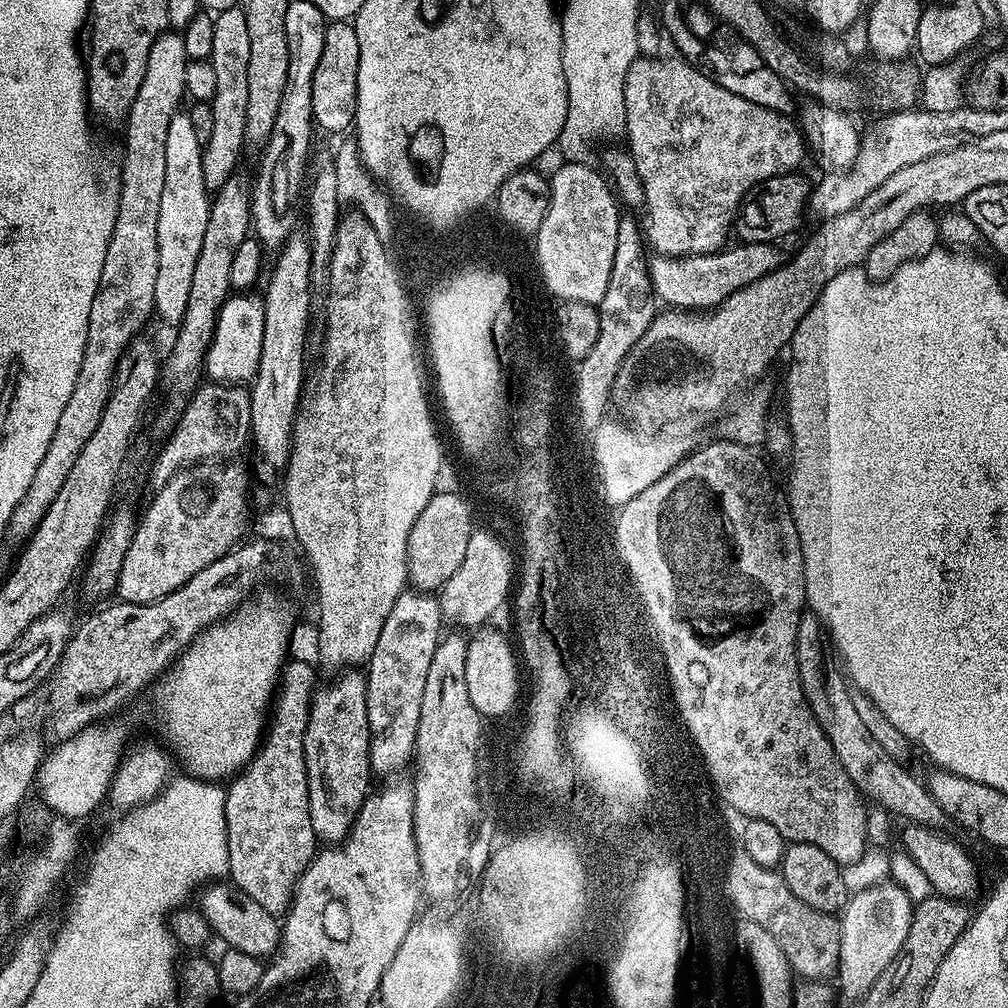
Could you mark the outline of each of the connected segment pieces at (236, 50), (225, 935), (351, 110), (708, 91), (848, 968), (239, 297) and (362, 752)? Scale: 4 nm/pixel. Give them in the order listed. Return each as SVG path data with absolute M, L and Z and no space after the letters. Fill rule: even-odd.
M239 6L215 13L210 63L214 85L210 105L214 126L202 144L202 174L209 189L218 190L237 171L240 151L246 148L246 106L250 102L250 29L246 26L246 14Z
M216 882L203 889L199 897L198 911L204 916L217 937L225 940L227 947L233 952L250 954L263 961L276 955L280 947L282 924L277 917L271 916L254 898L246 893L229 886L224 882ZM228 887L228 888L227 888ZM205 891L205 892L204 892ZM204 892L204 897L203 896Z
M329 21L325 25L322 57L312 83L313 121L328 132L338 134L353 127L357 110L358 36L349 21Z
M641 55L635 62L630 66L630 70L626 74L626 86L624 87L624 126L626 129L626 137L628 136L628 142L632 146L630 147L630 155L636 163L636 172L640 175L640 181L644 187L644 203L643 207L648 208L648 224L646 228L646 238L651 244L651 247L655 249L657 253L666 256L704 256L707 252L718 252L725 247L728 232L730 236L730 229L733 227L734 221L738 215L738 209L741 207L742 201L755 189L757 186L764 183L764 181L770 179L772 176L783 176L791 173L800 164L800 159L804 156L804 148L806 149L806 140L802 135L801 129L798 127L795 119L789 118L787 115L770 110L766 106L758 106L754 102L746 102L746 98L738 98L738 94L730 94L730 90L726 90L720 84L717 84L711 76L705 74L701 69L697 68L695 64L689 64L687 60L683 58L675 58L676 60L662 60L663 58L653 58L651 56Z
M883 882L874 885L872 888L857 891L842 909L842 915L838 920L840 929L839 999L841 996L842 999L853 1000L853 1002L863 1000L864 995L874 986L876 979L894 962L898 950L902 950L902 942L906 942L906 934L910 930L910 922L912 921L914 900L911 900L898 885L890 883Z
M232 294L222 306L216 320L212 345L204 359L204 372L209 381L217 384L247 385L255 381L262 358L264 338L264 301L256 294Z
M348 670L313 695L303 750L306 754L310 824L319 843L336 846L347 839L370 794L368 686L363 673Z

